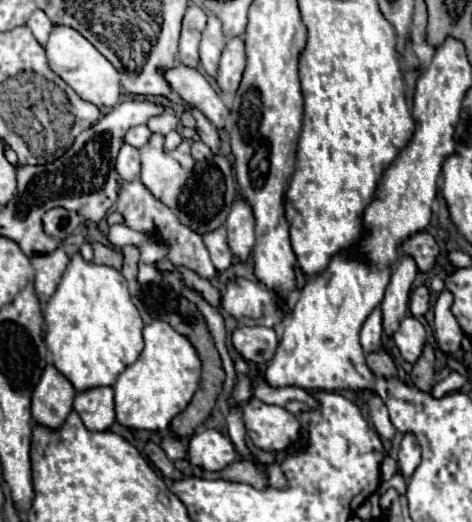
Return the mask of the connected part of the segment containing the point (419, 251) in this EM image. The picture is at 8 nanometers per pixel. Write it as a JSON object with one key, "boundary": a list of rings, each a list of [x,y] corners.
{"boundary":[[[419,232],[415,236],[411,236],[411,240],[405,240],[403,242],[403,248],[401,248],[403,254],[409,254],[415,258],[419,270],[433,270],[435,266],[435,258],[439,254],[439,246],[435,244],[433,236],[427,234],[427,232]]]}

